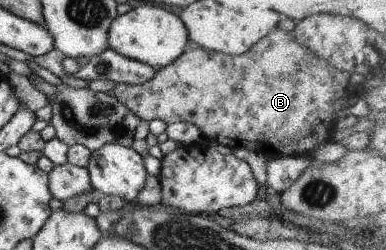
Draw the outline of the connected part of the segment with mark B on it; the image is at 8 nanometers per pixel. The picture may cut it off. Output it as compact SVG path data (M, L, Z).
M275 28L275 36L273 32L269 32L265 38L261 38L257 44L251 46L251 48L243 55L226 55L225 53L218 53L217 51L208 51L201 47L189 45L185 51L183 51L173 62L165 65L155 72L154 77L142 85L128 85L125 83L115 83L112 88L113 96L121 103L124 104L135 116L138 116L140 120L153 120L155 118L163 120L169 124L172 122L191 122L203 135L207 141L212 141L218 145L225 145L230 151L234 151L238 147L245 147L247 149L253 149L258 153L263 152L270 153L273 158L284 156L313 156L314 150L321 145L329 142L333 131L335 130L335 123L339 118L333 119L333 112L337 112L338 109L345 108L346 102L343 94L348 92L348 77L349 74L343 71L337 71L334 66L326 63L320 58L314 57L309 50L301 46L289 32L283 32L279 28Z

